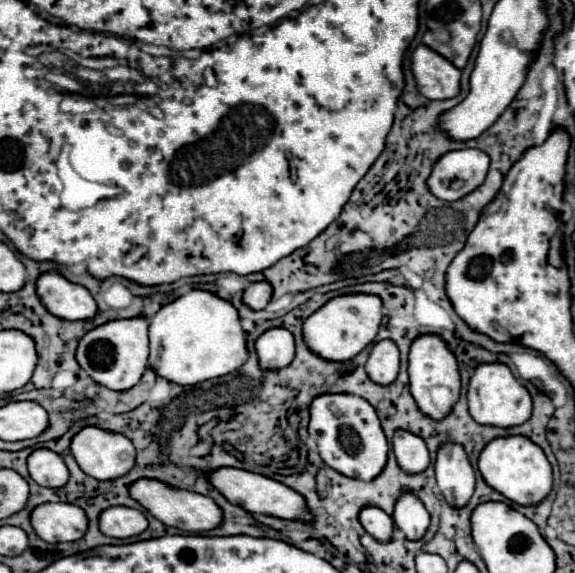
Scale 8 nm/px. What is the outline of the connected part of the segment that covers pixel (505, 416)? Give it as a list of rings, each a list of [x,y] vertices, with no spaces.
[[[481,363],[477,365],[469,391],[467,391],[467,401],[469,401],[469,413],[479,425],[491,425],[491,427],[515,427],[525,423],[531,417],[531,395],[529,391],[513,377],[507,365],[503,363]]]

